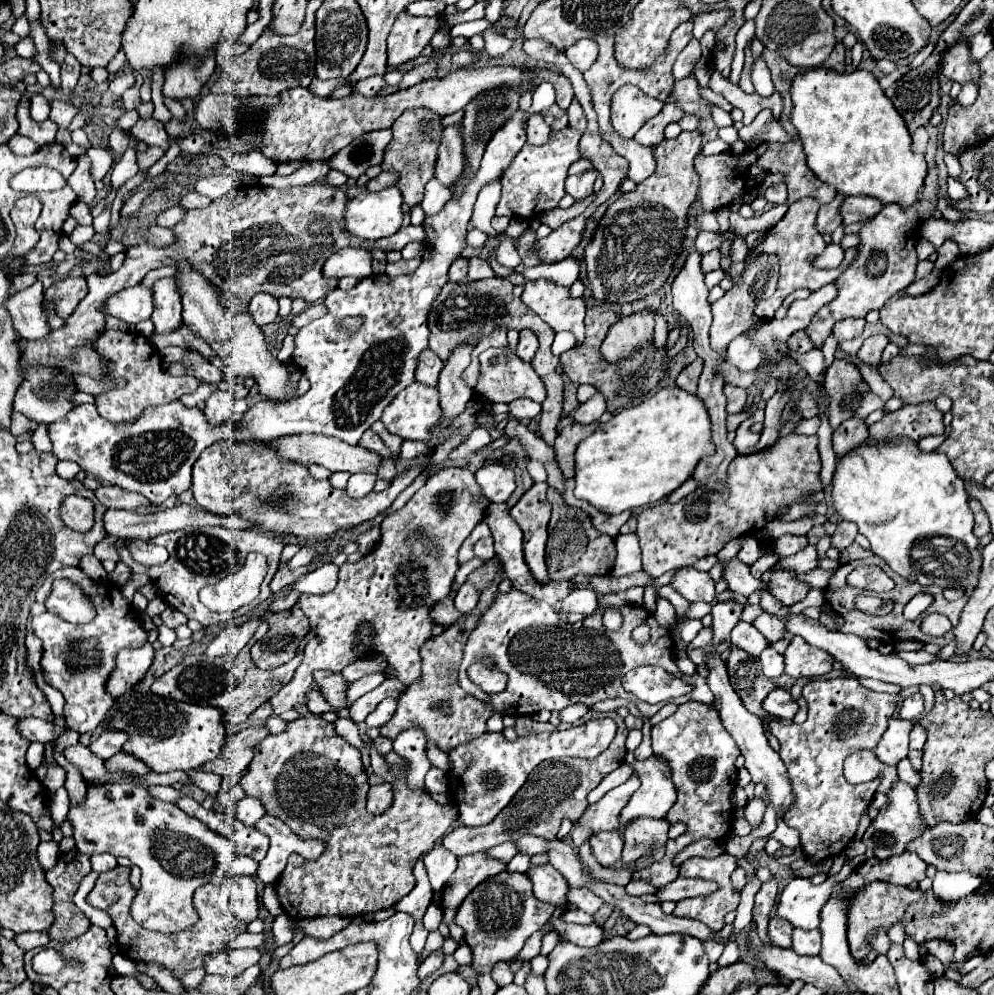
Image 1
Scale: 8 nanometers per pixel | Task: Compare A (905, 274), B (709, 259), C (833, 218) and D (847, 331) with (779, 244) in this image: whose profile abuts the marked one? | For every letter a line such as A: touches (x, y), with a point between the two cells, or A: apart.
A: touches (848, 266)
B: apart
C: touches (815, 220)
D: apart

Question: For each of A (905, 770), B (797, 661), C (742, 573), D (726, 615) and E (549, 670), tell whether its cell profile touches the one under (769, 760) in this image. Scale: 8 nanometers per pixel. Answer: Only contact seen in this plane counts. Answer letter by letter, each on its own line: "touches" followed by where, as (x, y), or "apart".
A: apart
B: apart
C: apart
D: touches (712, 642)
E: touches (710, 691)

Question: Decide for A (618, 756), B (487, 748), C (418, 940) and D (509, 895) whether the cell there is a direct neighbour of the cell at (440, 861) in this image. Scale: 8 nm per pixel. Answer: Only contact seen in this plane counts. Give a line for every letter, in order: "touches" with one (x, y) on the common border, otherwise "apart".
A: touches (448, 850)
B: apart
C: apart
D: apart

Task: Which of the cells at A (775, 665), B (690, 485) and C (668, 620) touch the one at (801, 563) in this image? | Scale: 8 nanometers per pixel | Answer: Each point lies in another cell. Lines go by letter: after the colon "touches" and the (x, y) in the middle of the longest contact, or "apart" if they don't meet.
A: apart
B: apart
C: apart

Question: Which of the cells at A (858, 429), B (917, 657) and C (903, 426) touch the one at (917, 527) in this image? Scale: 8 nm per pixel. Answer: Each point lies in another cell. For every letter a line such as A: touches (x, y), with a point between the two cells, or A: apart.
A: touches (852, 449)
B: apart
C: touches (892, 439)

